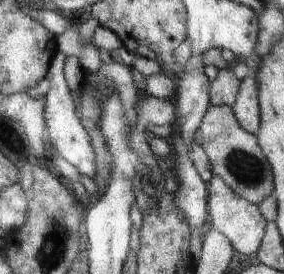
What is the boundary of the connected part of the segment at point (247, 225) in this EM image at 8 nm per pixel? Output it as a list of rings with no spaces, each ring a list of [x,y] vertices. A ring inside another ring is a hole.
[[[219,175],[212,177],[209,189],[210,226],[216,227],[229,236],[236,250],[256,257],[263,246],[268,227],[268,220],[261,212],[260,205],[253,204],[245,197],[239,196]]]

